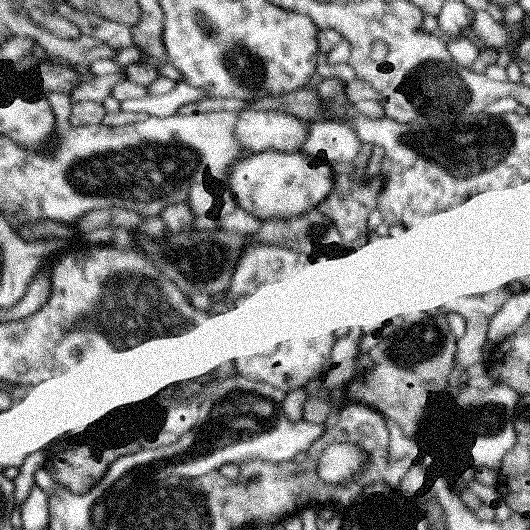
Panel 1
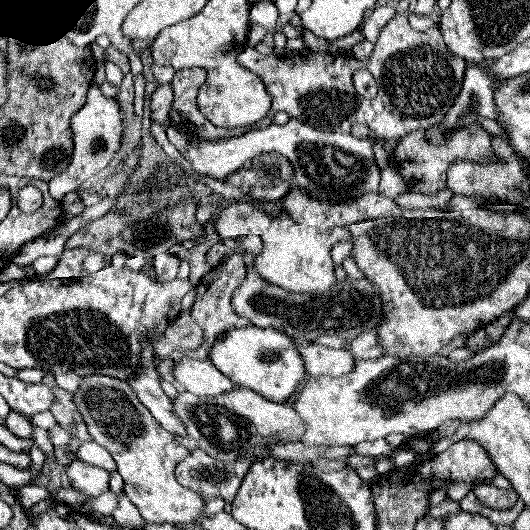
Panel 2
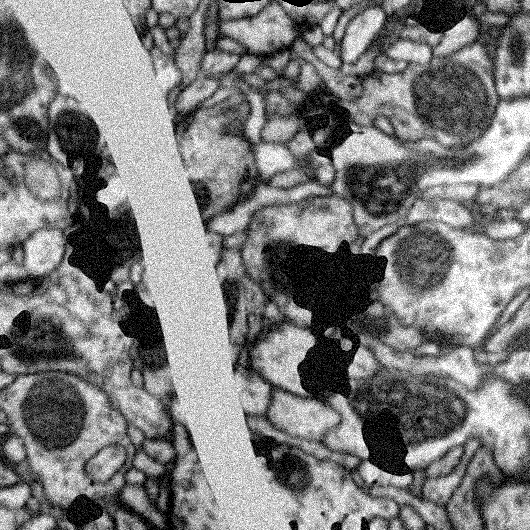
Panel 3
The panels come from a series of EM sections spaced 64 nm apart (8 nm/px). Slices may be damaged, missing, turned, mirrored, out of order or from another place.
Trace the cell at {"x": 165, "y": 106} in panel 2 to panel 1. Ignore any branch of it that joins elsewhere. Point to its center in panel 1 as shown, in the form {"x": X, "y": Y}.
{"x": 414, "y": 481}

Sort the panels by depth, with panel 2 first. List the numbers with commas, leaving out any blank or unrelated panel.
2, 1, 3

